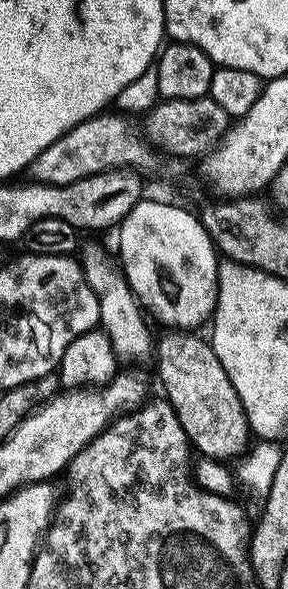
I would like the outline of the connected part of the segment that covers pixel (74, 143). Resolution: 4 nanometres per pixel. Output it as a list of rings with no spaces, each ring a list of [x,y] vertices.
[[[110,113],[96,114],[93,118],[73,126],[67,134],[60,136],[60,140],[48,144],[48,148],[44,148],[44,152],[40,152],[40,156],[30,162],[29,177],[35,182],[63,186],[84,176],[125,167],[129,163],[126,161],[134,154],[134,146],[130,143],[130,130],[126,127],[127,119],[117,113]]]

